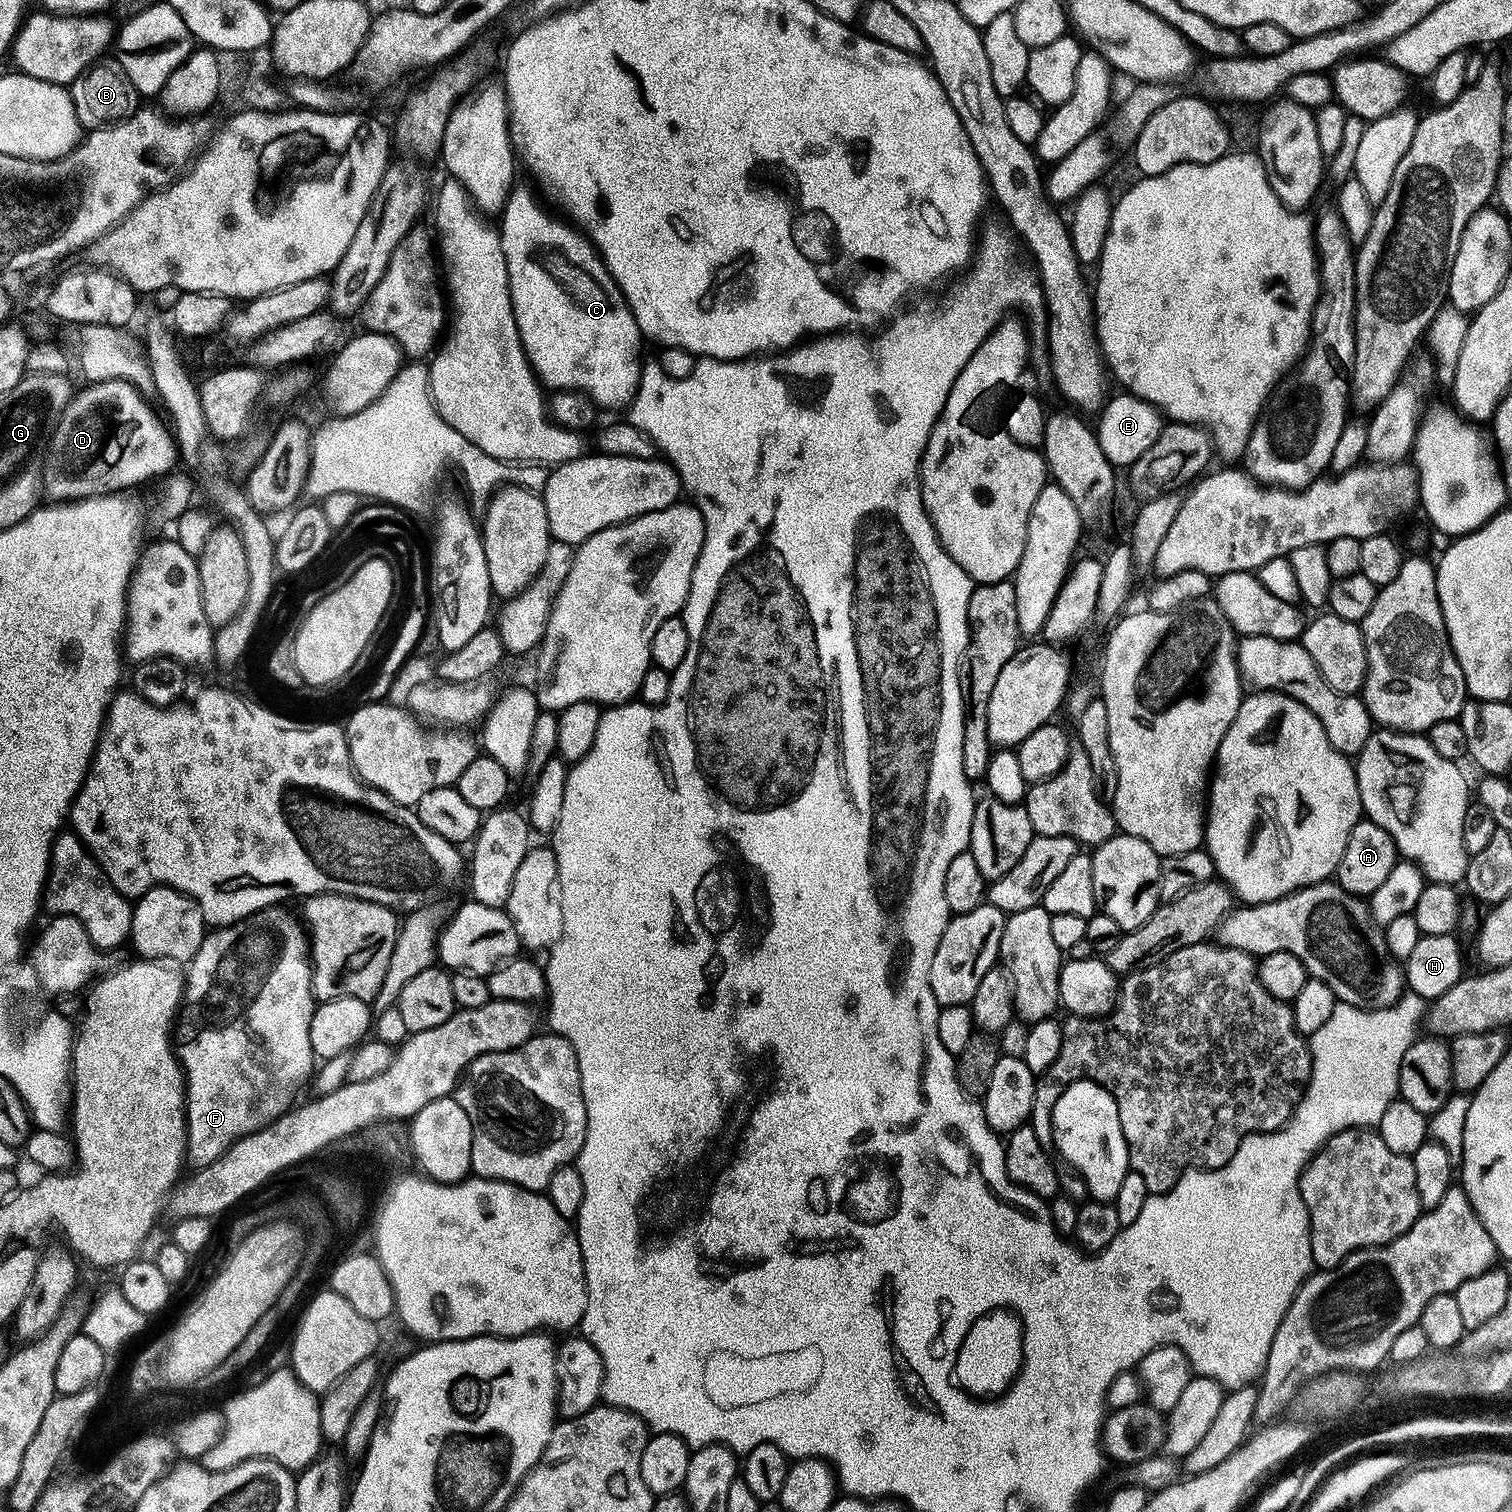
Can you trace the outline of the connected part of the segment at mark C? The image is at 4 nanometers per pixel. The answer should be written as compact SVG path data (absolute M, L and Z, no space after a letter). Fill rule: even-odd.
M513 187L509 194L502 213L504 221L498 224L498 231L502 254L506 254L508 263L512 309L526 358L545 389L582 392L601 409L623 409L631 404L642 371L642 337L632 309L624 301L624 295L593 248L592 241L571 223L555 220L536 201L535 191L520 187Z

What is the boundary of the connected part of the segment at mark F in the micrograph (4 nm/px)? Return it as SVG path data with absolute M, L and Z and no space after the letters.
M284 906L264 908L245 920L217 927L205 935L202 946L193 954L186 964L186 979L184 981L184 999L178 1013L178 1023L174 1028L174 1051L176 1059L180 1061L186 1073L186 1119L188 1122L188 1147L186 1160L197 1169L204 1168L210 1162L219 1158L227 1148L231 1148L241 1136L255 1132L265 1122L271 1121L285 1107L292 1087L299 1080L313 1075L314 1057L310 1046L310 1018L316 1009L317 1001L312 991L312 957L310 955L310 940L306 935L306 928L299 919L296 920L284 909Z

